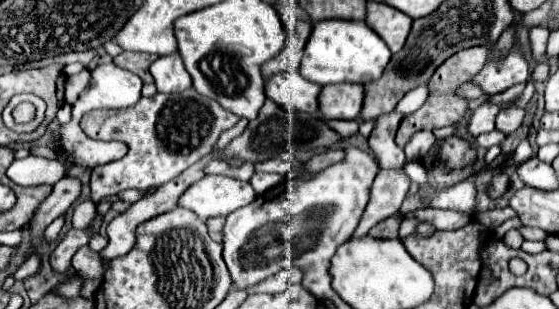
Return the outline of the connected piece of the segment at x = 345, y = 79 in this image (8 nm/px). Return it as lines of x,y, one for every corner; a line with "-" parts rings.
317,21
307,39
301,59
301,75
311,83
367,83
381,77
391,59
389,47
371,31
365,21

